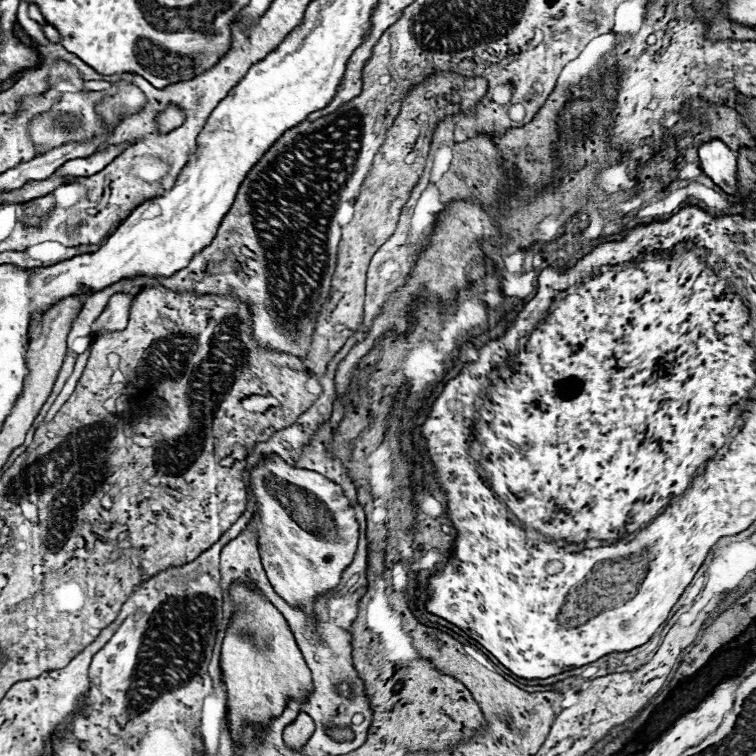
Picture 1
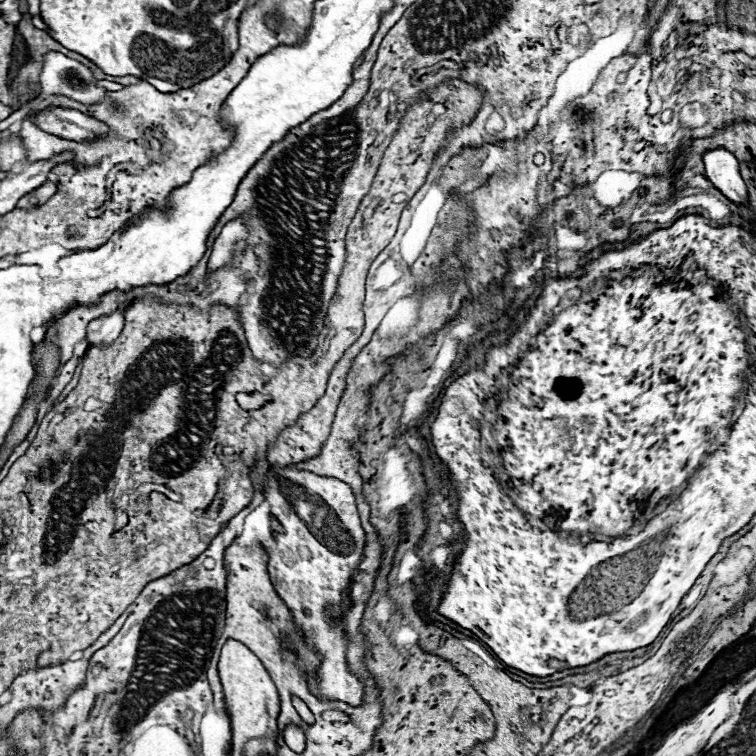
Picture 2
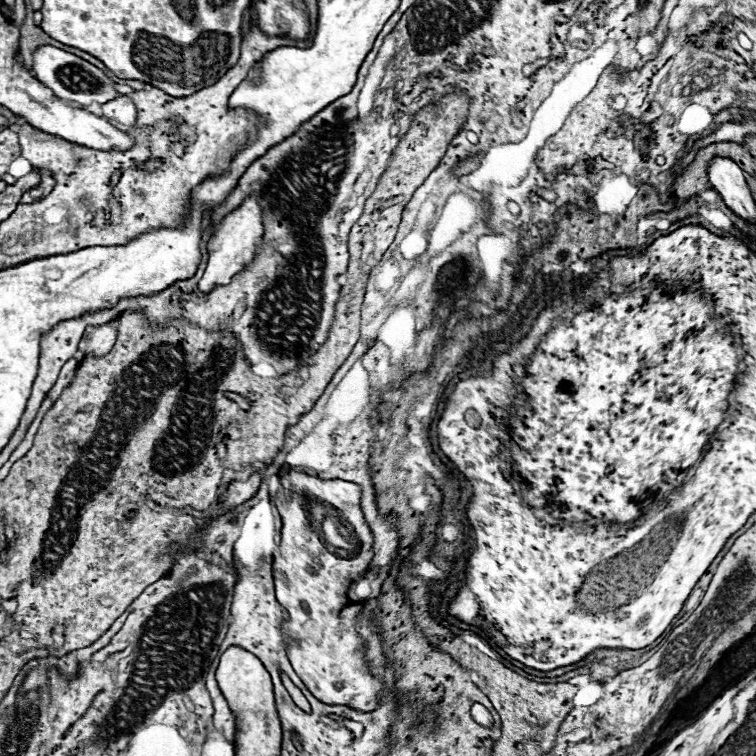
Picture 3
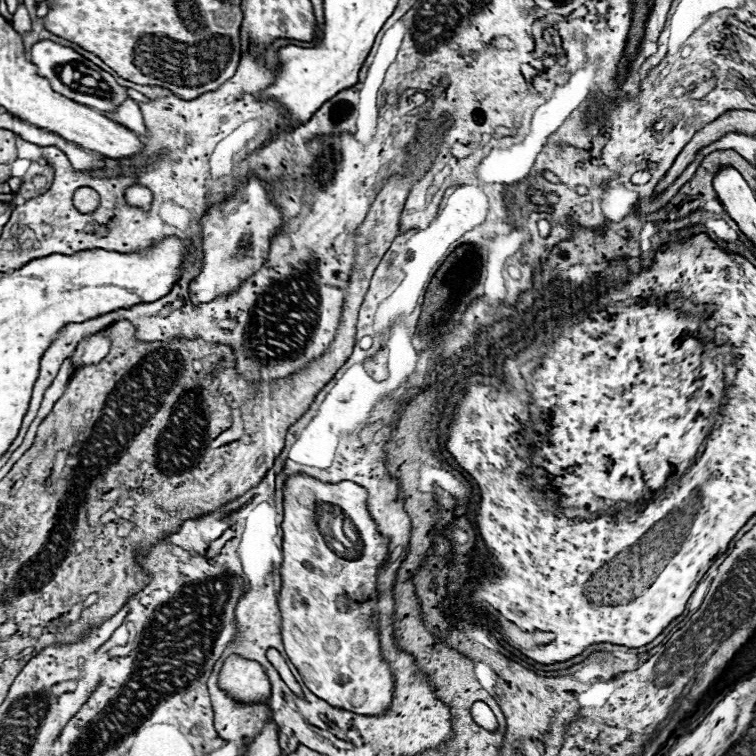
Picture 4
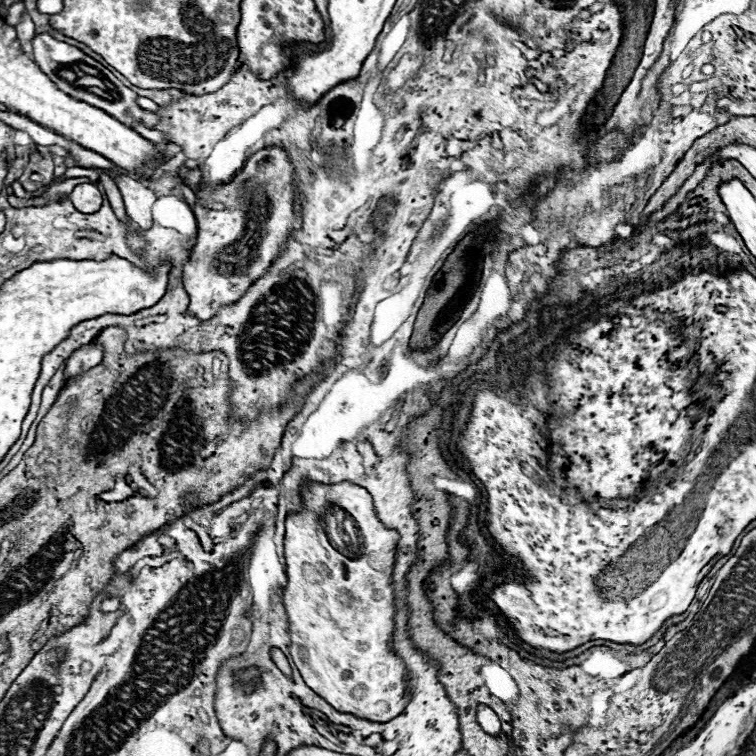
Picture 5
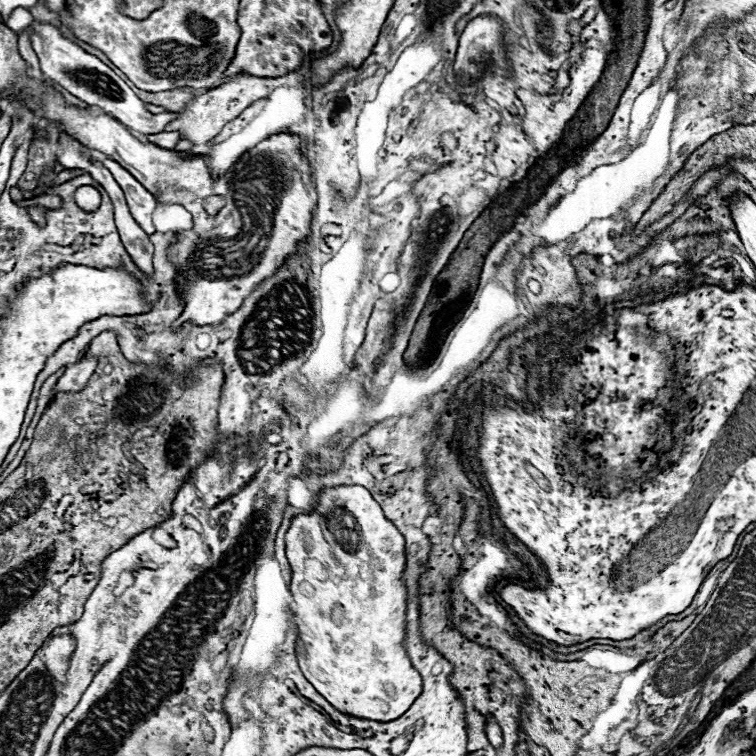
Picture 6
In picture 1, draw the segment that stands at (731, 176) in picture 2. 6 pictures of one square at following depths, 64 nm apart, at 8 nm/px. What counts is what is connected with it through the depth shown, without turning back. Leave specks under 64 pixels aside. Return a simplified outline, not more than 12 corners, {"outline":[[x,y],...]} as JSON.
{"outline":[[722,140],[698,146],[702,172],[736,194],[736,152]]}

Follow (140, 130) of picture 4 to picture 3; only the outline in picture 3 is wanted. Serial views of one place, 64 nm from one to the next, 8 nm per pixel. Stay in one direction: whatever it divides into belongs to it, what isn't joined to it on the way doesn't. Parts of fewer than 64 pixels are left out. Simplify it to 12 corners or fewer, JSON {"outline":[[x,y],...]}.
{"outline":[[128,96],[102,106],[106,118],[126,126],[136,124],[136,110]]}

